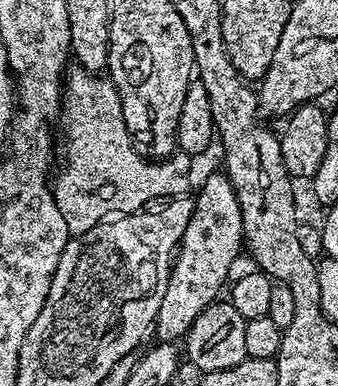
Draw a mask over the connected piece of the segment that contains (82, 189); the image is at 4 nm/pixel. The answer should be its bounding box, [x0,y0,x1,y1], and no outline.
[51,82,186,236]

